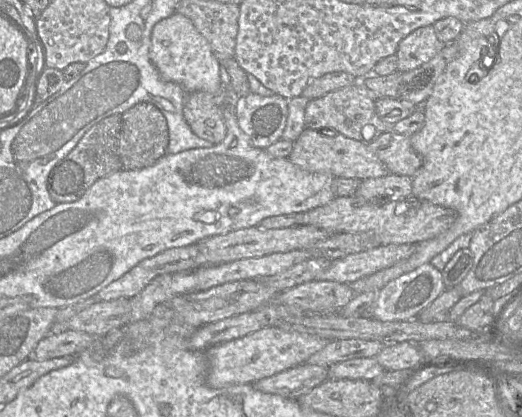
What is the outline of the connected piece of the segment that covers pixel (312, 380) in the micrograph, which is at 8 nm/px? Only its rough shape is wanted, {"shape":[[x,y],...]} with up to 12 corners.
{"shape":[[301,363],[261,379],[264,393],[298,400],[329,368]]}

